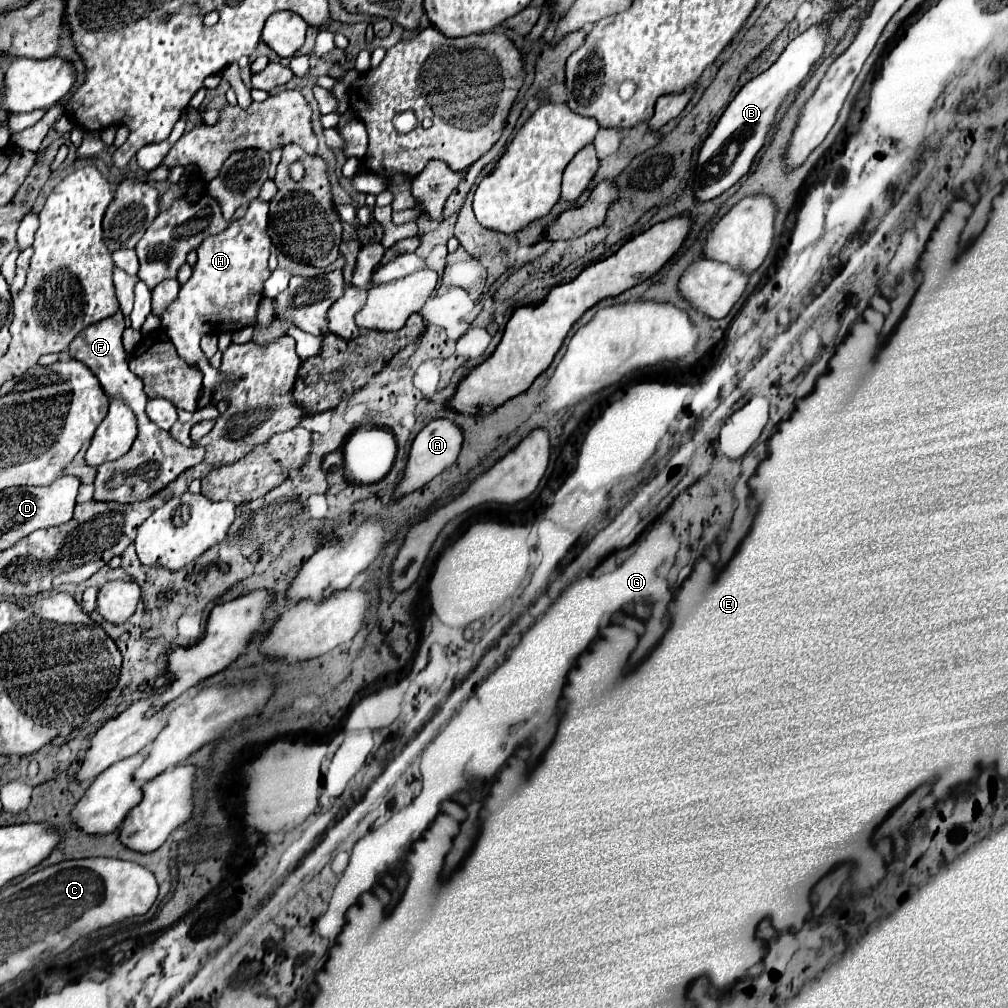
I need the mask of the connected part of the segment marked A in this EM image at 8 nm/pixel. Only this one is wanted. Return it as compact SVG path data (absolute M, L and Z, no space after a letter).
M447 418L431 420L417 434L417 438L413 440L409 462L407 462L407 468L405 468L405 478L397 486L395 494L403 496L403 494L409 494L409 492L425 486L427 482L431 482L437 474L441 474L445 468L449 468L451 464L455 464L455 460L457 460L457 456L461 452L461 446L463 446L463 428L461 426L457 426L455 422L451 422Z

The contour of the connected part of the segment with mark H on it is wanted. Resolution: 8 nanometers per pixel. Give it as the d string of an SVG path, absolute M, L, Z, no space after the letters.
M255 198L249 202L245 216L233 220L223 232L203 240L203 244L197 248L197 266L193 268L191 278L181 286L177 300L173 300L171 308L167 308L167 312L161 316L161 324L175 344L177 354L203 374L203 388L211 394L215 394L219 388L231 388L235 382L219 368L209 364L199 346L199 338L203 334L219 336L221 332L235 332L253 322L257 304L263 298L263 282L271 276L267 266L271 250L267 214L269 204L261 198Z

